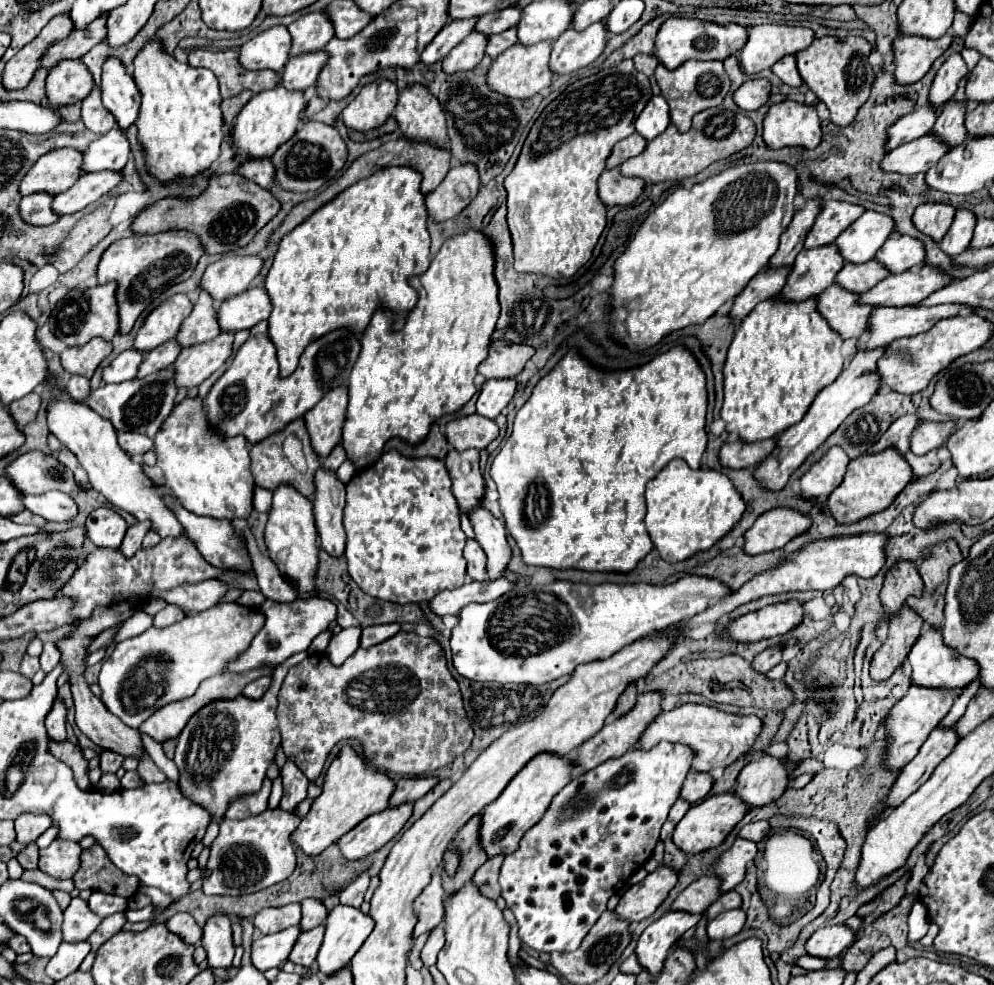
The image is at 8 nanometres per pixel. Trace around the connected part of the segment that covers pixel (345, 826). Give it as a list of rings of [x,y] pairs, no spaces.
[[[345,746],[325,774],[321,796],[313,800],[311,810],[301,818],[299,828],[293,832],[293,844],[305,854],[321,854],[327,846],[335,844],[337,838],[355,828],[361,820],[365,820],[373,812],[385,810],[389,806],[393,788],[395,782],[387,774],[369,768],[363,758],[359,758],[349,746]]]

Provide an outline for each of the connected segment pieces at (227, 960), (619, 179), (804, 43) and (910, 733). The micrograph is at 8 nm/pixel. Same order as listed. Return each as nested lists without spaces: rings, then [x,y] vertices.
[[[213,914],[203,926],[201,946],[207,952],[207,962],[211,968],[231,966],[235,946],[231,940],[231,920],[227,914]]]
[[[619,168],[605,170],[599,176],[599,198],[607,208],[631,204],[641,194],[641,190],[643,190],[643,180],[621,176]]]
[[[777,24],[753,26],[749,28],[749,40],[739,54],[741,68],[747,74],[757,74],[765,68],[771,68],[783,56],[805,50],[813,38],[815,34],[811,28]]]
[[[911,686],[909,692],[891,708],[889,716],[885,718],[885,734],[889,734],[889,760],[887,766],[891,770],[903,768],[907,762],[915,758],[931,730],[947,716],[949,708],[957,700],[955,694],[949,694],[949,690],[929,690],[925,686]]]

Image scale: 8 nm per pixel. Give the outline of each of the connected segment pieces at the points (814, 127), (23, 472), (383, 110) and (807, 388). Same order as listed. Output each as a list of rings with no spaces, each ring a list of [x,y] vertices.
[[[793,100],[773,104],[763,120],[763,140],[769,148],[815,148],[821,142],[821,120],[815,106]]]
[[[39,450],[21,454],[7,466],[7,476],[25,494],[45,494],[49,490],[65,494],[81,492],[81,486],[75,482],[71,470],[57,462],[53,454],[43,454]]]
[[[377,78],[375,82],[363,86],[357,98],[341,112],[347,128],[369,130],[381,126],[397,104],[397,86],[387,78]]]
[[[773,296],[757,304],[739,324],[727,352],[727,362],[723,368],[725,402],[721,408],[721,418],[727,422],[725,430],[737,432],[745,442],[759,442],[765,438],[775,438],[789,426],[797,424],[809,410],[817,392],[841,374],[841,344],[843,338],[829,330],[829,322],[825,322],[817,310],[817,296],[803,302],[779,300],[779,296]]]

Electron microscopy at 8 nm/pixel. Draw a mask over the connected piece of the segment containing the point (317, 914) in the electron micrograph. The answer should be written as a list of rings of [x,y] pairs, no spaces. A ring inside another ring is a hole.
[[[305,898],[305,902],[301,902],[301,908],[303,908],[303,918],[301,918],[301,928],[303,930],[321,926],[327,918],[327,908],[317,898]]]

